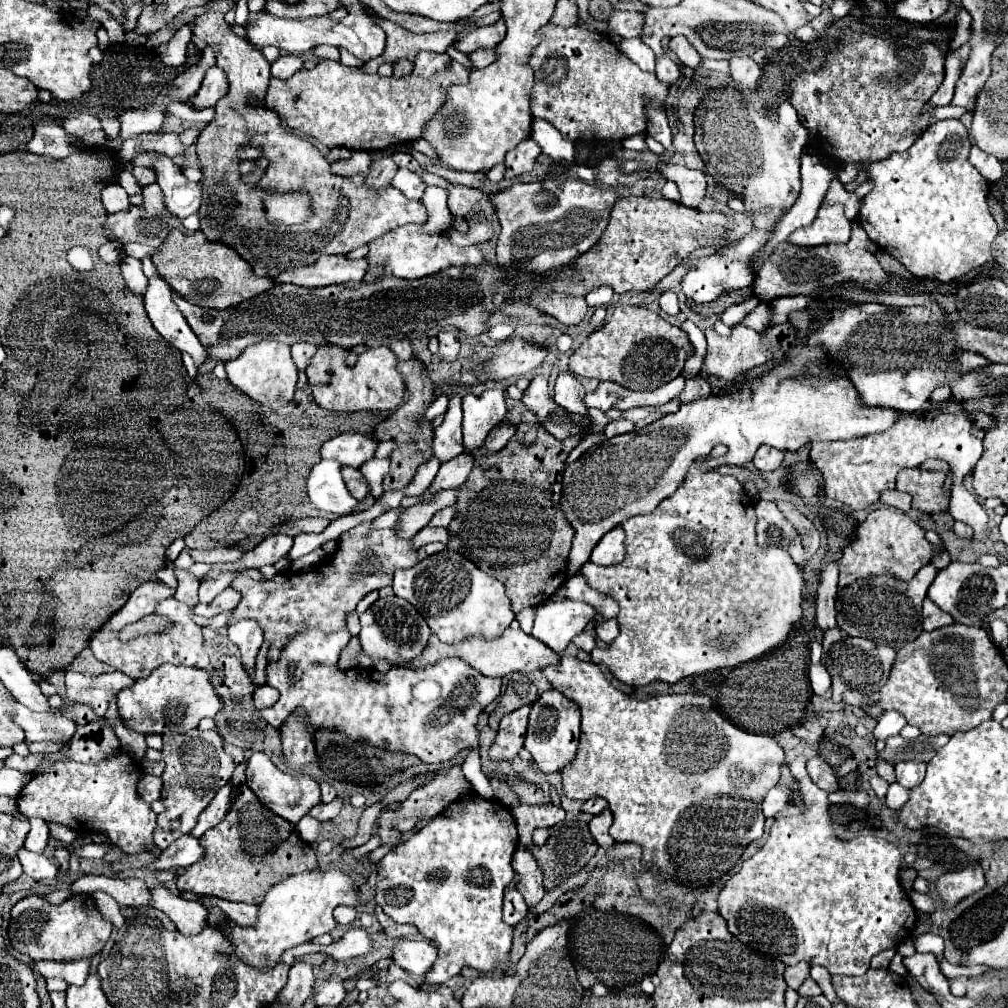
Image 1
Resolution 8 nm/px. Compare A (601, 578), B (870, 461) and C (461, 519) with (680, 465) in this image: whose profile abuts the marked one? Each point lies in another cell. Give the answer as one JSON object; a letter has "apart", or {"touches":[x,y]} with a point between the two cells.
{"A":{"touches":[639,514]},"B":{"touches":[858,437]},"C":{"touches":[566,520]}}

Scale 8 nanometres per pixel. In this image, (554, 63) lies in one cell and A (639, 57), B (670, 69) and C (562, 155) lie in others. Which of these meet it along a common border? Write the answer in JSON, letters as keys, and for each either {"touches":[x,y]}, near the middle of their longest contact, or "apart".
{"A":{"touches":[632,61]},"B":{"touches":[660,79]},"C":{"touches":[565,138]}}

